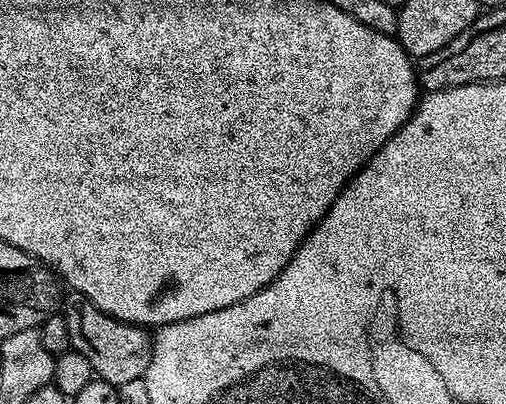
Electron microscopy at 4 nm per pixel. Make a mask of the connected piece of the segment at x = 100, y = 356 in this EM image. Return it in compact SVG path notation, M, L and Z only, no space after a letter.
M73 292L68 296L70 298L63 302L63 313L67 320L67 332L71 332L71 347L87 356L94 375L115 387L144 378L153 355L150 331L107 316L92 306L82 294Z

